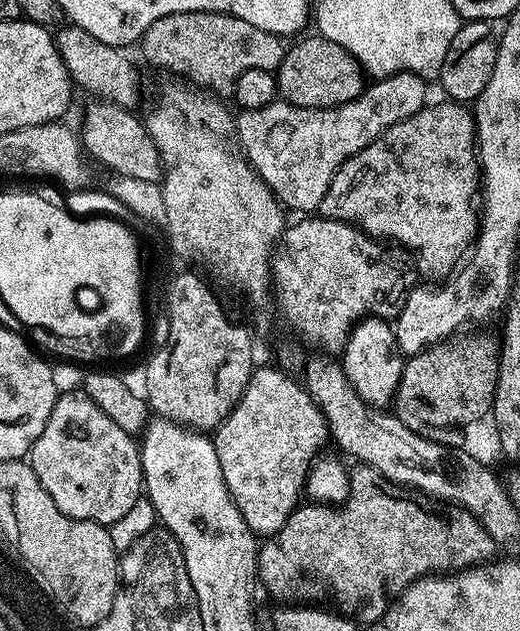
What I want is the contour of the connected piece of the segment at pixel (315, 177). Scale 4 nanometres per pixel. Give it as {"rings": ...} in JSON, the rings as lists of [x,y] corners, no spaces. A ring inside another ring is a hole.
{"rings":[[[403,72],[392,74],[389,78],[370,81],[355,100],[331,108],[303,108],[278,100],[263,108],[241,110],[235,118],[235,138],[250,166],[268,184],[270,192],[276,196],[282,207],[286,211],[298,210],[298,215],[309,216],[320,211],[323,196],[327,196],[327,188],[331,188],[335,172],[339,172],[339,168],[347,159],[367,148],[367,144],[371,144],[380,134],[387,132],[391,124],[399,124],[399,120],[407,120],[424,108],[427,104],[425,86],[426,79],[420,78],[418,74]]]}

